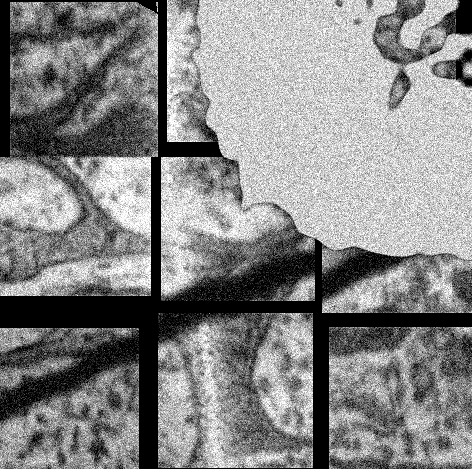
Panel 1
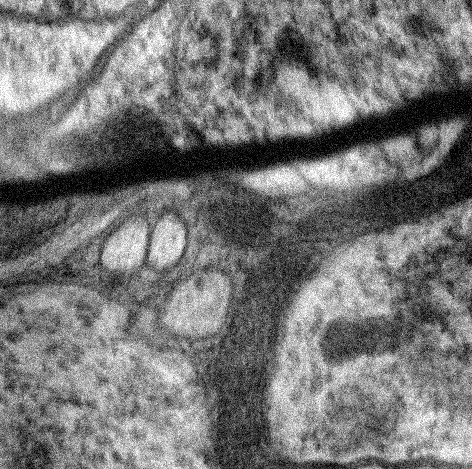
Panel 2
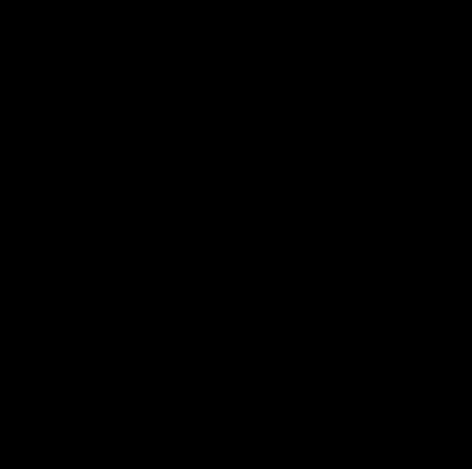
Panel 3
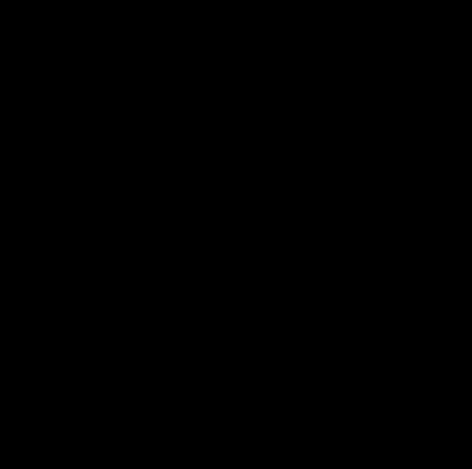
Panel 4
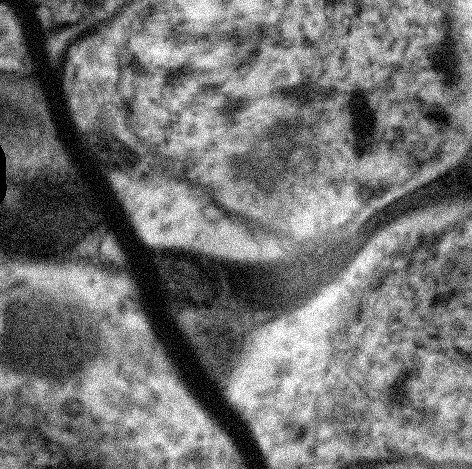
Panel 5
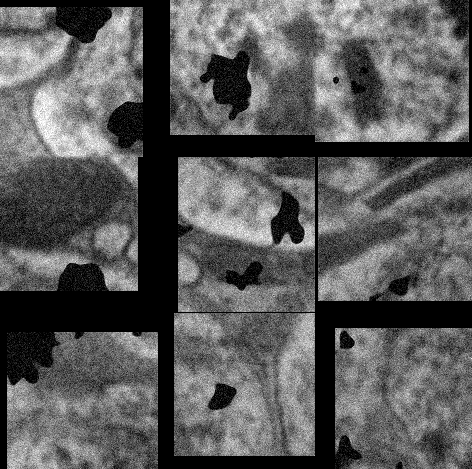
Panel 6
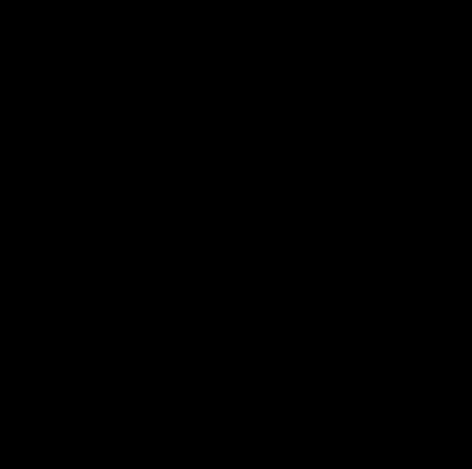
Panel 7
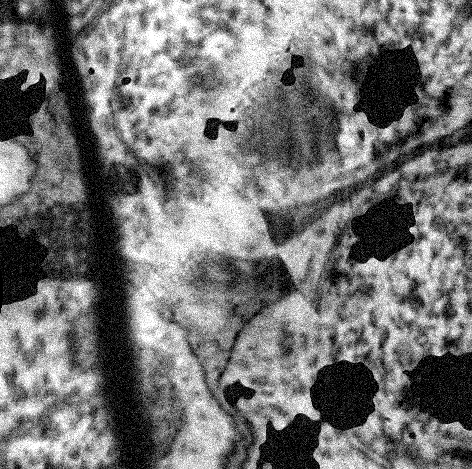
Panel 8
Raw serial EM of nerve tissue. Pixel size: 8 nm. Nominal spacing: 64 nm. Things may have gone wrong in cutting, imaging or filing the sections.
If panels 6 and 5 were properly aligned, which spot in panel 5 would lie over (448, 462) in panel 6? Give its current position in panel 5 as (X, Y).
(404, 409)

